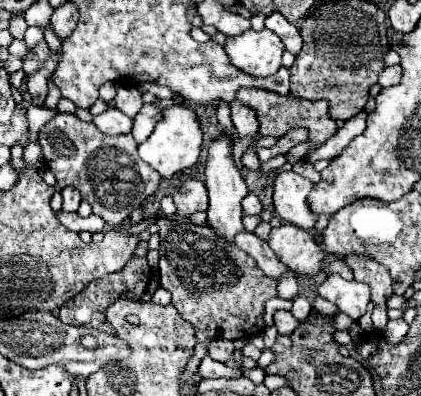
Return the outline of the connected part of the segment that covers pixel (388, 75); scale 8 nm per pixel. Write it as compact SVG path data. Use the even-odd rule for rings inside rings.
M393 65L393 67L385 67L385 69L381 71L377 83L379 83L381 87L389 87L389 85L399 83L399 79L401 79L401 67L399 67L399 65Z

